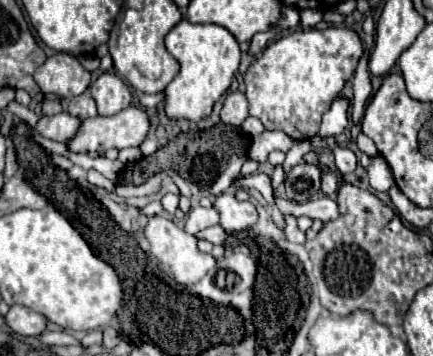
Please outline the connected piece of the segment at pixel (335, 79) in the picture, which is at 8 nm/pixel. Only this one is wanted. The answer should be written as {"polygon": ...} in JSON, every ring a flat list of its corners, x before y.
{"polygon":[[348,26,324,30,298,30,274,40,250,64,244,84,250,102,250,116,258,118,266,130,280,130,294,140,306,140,320,130,322,114,354,76,362,56,362,42]]}

